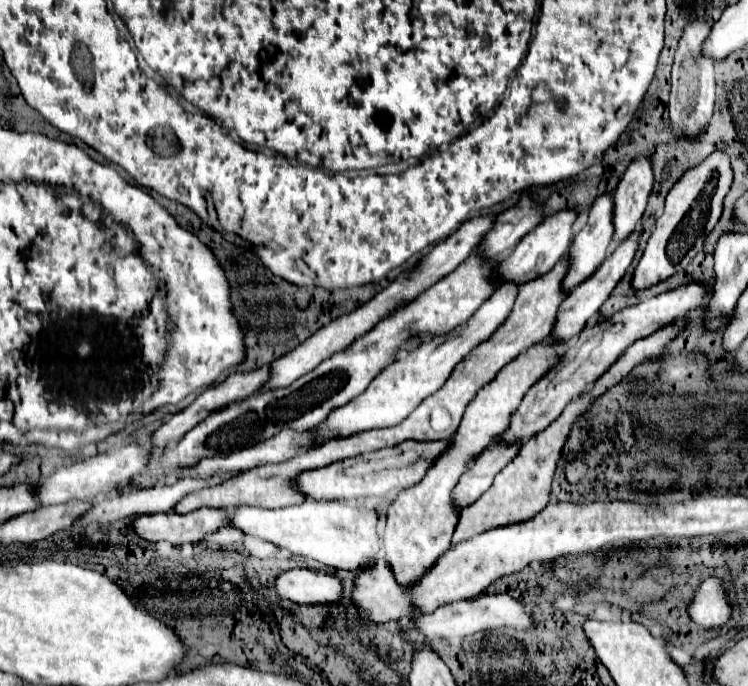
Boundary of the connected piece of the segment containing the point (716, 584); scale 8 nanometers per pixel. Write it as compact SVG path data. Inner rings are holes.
M714 576L706 578L700 584L698 594L694 596L688 610L690 610L692 620L696 624L708 628L708 630L724 626L730 620L730 614L732 614L732 606L726 600L724 584Z

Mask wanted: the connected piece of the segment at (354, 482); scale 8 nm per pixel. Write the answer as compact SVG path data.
M402 442L356 458L346 458L324 468L306 470L294 478L294 486L310 500L348 500L348 498L382 498L394 488L408 488L424 478L428 466L448 448L446 442Z

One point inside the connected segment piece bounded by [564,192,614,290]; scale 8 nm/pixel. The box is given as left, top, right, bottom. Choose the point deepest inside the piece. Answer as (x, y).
(590, 247)

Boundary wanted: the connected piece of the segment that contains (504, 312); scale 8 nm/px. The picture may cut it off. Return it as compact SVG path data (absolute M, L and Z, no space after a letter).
M502 282L498 290L488 298L488 302L484 302L468 322L464 322L464 326L456 326L456 330L450 330L440 338L424 340L416 350L412 350L412 354L402 356L394 364L386 366L370 382L366 392L362 392L352 402L338 408L336 412L332 412L322 424L316 426L320 430L320 436L328 442L332 438L338 438L338 434L342 434L344 438L356 432L364 432L372 428L388 428L402 422L426 396L434 394L436 390L440 390L440 386L444 386L444 382L448 380L448 374L454 370L458 362L462 362L462 358L466 358L474 350L474 346L478 346L480 342L484 342L496 332L496 328L512 312L516 294L518 294L518 284Z

